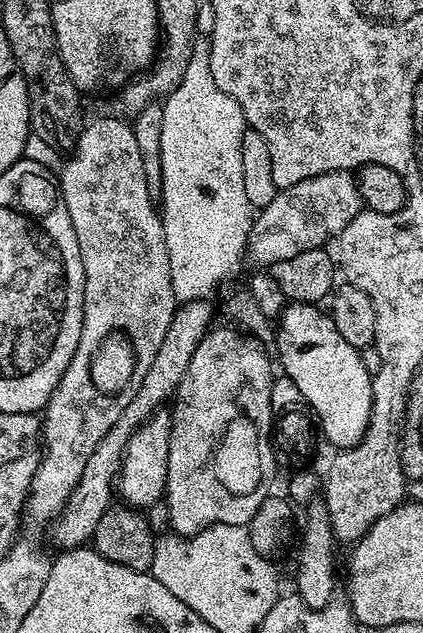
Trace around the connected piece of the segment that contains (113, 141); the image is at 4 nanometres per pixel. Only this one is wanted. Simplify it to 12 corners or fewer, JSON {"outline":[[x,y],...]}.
{"outline":[[132,123],[59,169],[79,346],[24,515],[60,516],[179,307]]}

